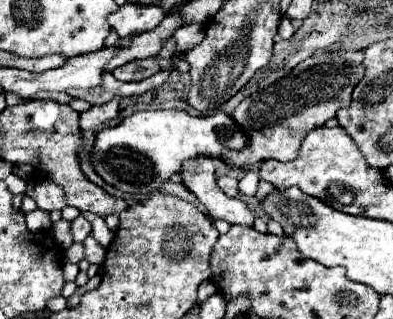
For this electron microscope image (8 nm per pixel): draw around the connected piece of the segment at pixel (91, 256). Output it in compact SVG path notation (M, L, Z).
M89 235L87 241L83 241L83 245L85 245L85 259L87 259L89 263L101 265L103 259L105 259L105 251L107 251L107 249L101 247L101 245L95 241L93 235Z

